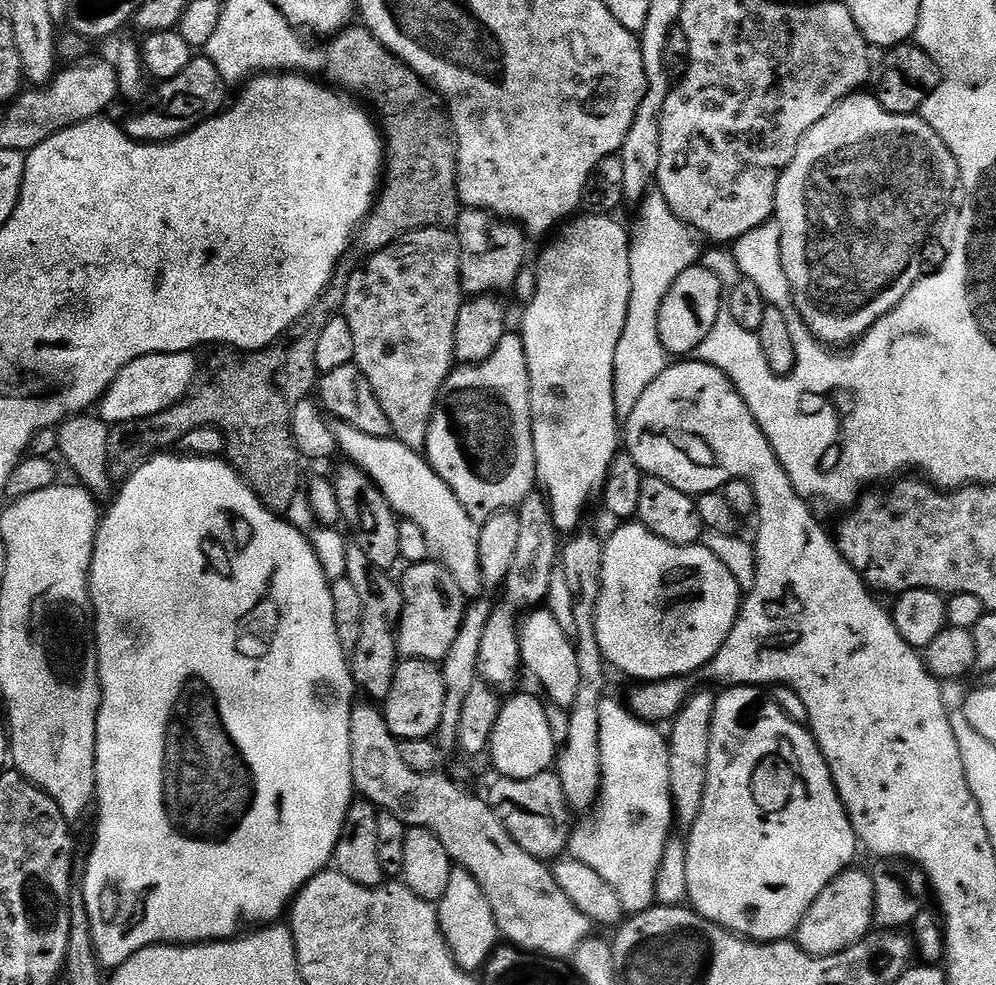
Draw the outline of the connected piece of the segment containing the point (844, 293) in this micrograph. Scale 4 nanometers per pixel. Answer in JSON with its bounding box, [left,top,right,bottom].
[775,94,960,346]

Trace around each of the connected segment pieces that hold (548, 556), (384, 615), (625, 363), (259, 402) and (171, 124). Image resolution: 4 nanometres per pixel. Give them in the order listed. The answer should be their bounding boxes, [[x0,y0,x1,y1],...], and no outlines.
[[476,491,562,690],[346,546,404,702],[614,194,700,418],[108,306,330,514],[126,55,229,142]]

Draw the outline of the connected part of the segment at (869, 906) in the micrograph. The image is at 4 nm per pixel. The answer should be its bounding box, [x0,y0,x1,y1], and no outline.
[794,871,874,956]

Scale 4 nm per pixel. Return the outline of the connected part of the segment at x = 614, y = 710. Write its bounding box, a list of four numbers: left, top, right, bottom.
[567,698,674,913]

